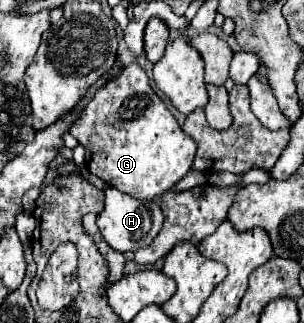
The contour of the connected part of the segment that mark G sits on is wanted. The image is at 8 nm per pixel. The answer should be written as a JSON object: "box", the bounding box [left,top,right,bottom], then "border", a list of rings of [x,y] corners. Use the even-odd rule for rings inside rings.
{"box":[69,63,197,201],"border":[[[137,63],[123,67],[115,79],[107,81],[95,91],[91,101],[83,107],[79,119],[71,125],[69,133],[85,147],[85,161],[93,175],[101,177],[107,185],[119,189],[121,193],[141,201],[153,201],[165,191],[173,189],[191,171],[197,151],[195,141],[181,129],[163,99],[151,89],[147,73]]]}

